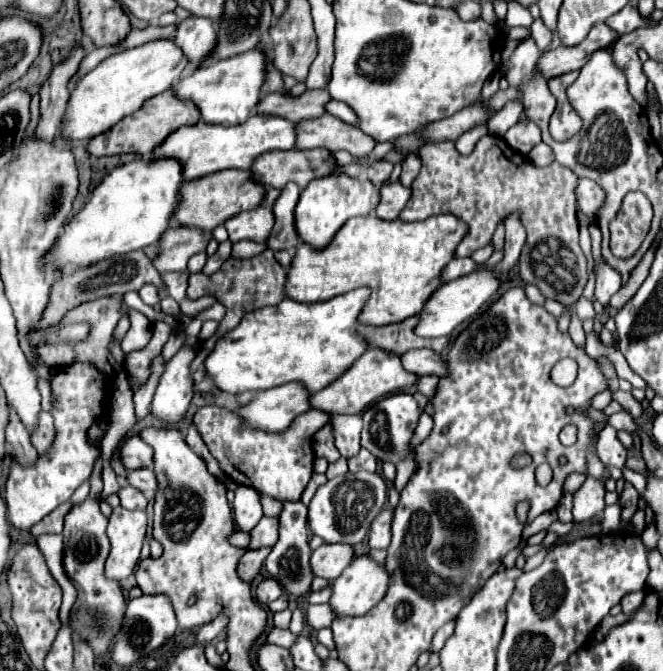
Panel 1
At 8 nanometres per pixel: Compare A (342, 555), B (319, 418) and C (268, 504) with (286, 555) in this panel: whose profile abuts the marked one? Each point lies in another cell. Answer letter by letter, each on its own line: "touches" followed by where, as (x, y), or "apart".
A: touches (309, 564)
B: touches (290, 499)
C: touches (280, 509)

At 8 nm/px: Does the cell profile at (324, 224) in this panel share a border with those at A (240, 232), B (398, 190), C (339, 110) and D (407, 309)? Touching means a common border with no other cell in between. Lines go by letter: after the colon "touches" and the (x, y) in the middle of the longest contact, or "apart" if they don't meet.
A: apart
B: touches (379, 200)
C: apart
D: touches (336, 233)

